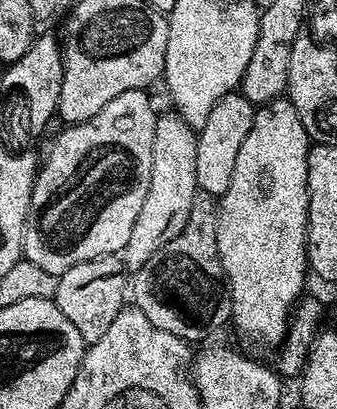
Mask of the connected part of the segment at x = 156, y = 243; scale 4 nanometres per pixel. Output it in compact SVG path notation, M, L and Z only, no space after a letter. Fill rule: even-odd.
M160 112L153 131L153 171L149 175L149 191L145 191L145 203L141 203L137 223L133 223L129 243L121 254L128 270L142 269L154 253L169 243L169 239L177 239L177 235L181 235L198 192L196 130L191 129L179 113Z

